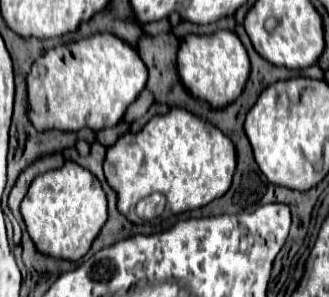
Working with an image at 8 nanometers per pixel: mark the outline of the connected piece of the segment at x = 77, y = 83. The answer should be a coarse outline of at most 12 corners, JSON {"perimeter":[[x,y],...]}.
{"perimeter":[[112,33],[50,49],[28,75],[30,121],[114,127],[146,89]]}

